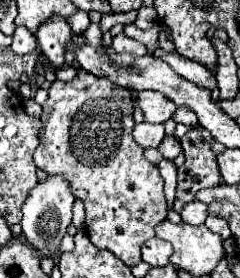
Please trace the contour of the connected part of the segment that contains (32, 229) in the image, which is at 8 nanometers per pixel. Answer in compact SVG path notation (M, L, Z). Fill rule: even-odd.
M47 177L43 183L37 183L29 197L27 203L23 205L23 237L25 241L39 251L41 257L59 257L59 245L65 235L65 229L71 223L71 209L73 209L73 193L69 183L63 177Z

